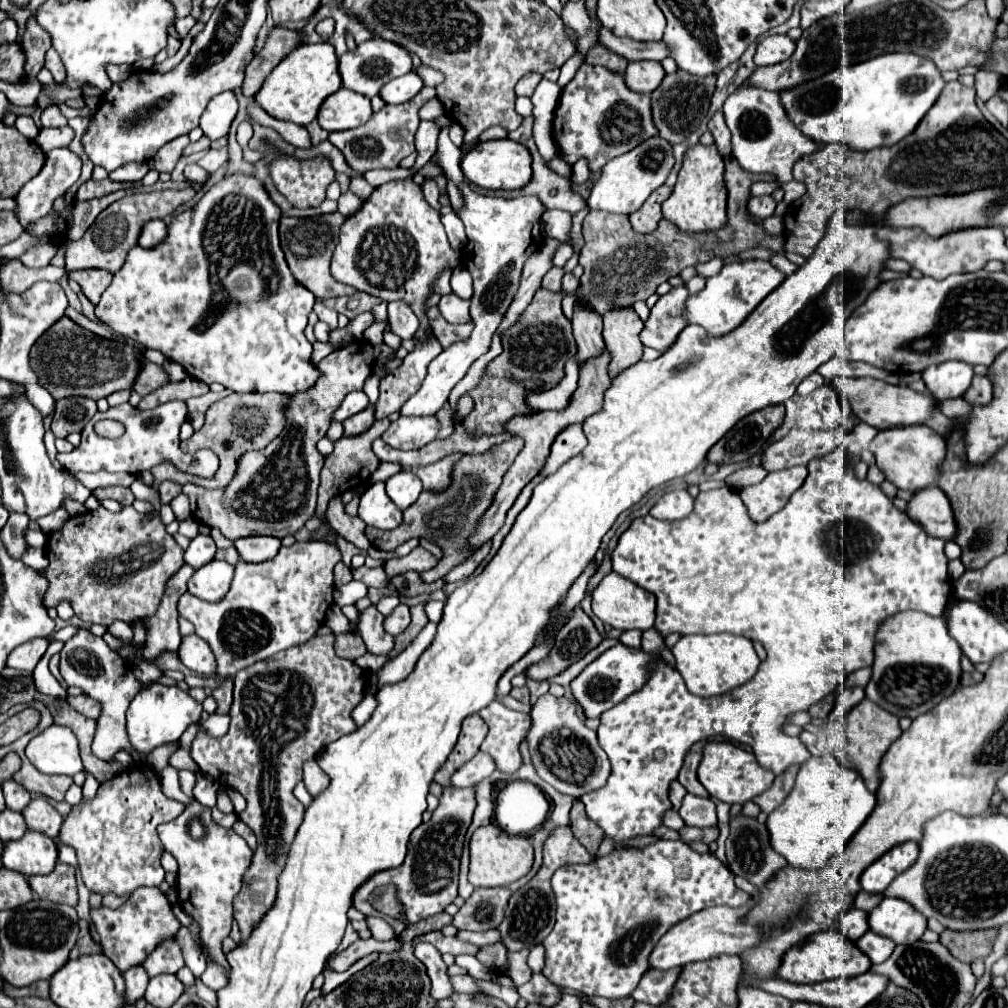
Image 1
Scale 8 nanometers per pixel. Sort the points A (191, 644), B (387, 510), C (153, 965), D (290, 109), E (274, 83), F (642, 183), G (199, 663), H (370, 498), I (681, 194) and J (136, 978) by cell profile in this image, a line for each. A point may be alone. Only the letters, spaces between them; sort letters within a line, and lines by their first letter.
A G
B H
C
D E
F
I
J

